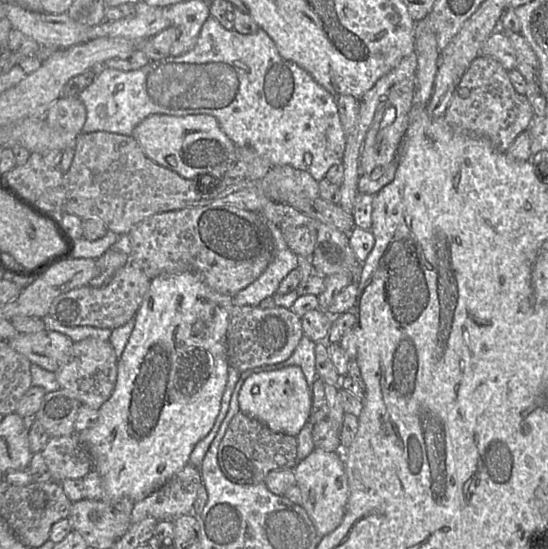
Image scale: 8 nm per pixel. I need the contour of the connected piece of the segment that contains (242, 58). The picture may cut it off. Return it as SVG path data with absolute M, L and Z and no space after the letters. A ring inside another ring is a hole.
M209 16L202 25L195 46L183 55L168 56L163 59L150 61L145 66L132 71L122 71L105 66L91 68L89 70L95 71L96 78L77 97L86 107L86 121L82 129L82 133L84 134L104 131L131 136L135 127L146 117L153 114L171 116L210 115L217 119L223 132L234 142L236 146L246 146L252 148L260 156L264 157L274 165L289 165L295 169L305 171L309 173L317 182L325 177L331 166L343 162L347 136L340 122L335 96L319 85L307 71L299 67L294 62L284 59L279 54L274 41L261 28L258 28L257 32L253 34L241 34L234 29L227 30L223 28L223 26L215 18ZM101 105L106 108L105 116L101 116L97 113L97 108Z

